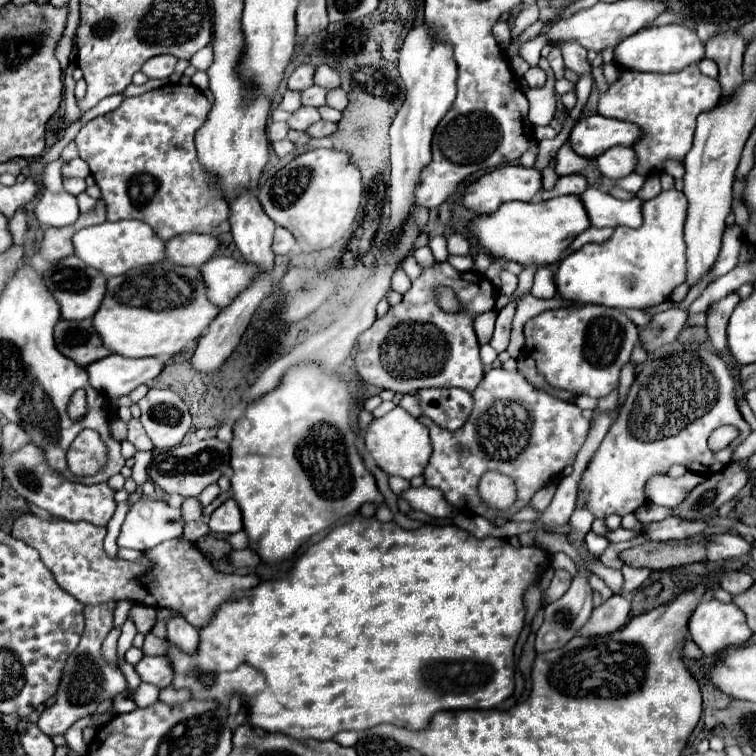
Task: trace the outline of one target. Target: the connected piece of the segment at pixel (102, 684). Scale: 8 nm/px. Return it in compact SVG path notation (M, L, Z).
M102 603L96 607L86 607L86 629L84 629L78 649L70 655L70 659L64 667L64 675L62 675L62 681L60 681L60 687L56 693L56 703L46 707L46 711L42 711L42 715L38 719L38 727L46 735L50 735L50 737L64 735L78 719L92 715L104 699L116 697L118 693L126 691L126 679L124 679L122 671L118 667L110 667L102 659L102 653L100 653L102 641L114 627L114 623L112 623L114 607L116 607L116 603Z

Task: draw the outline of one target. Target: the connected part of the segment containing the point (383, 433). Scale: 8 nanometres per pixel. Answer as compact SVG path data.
M394 407L382 419L374 419L364 435L364 441L366 441L366 449L372 453L380 469L384 469L388 475L398 475L404 479L422 475L432 453L428 427L424 427L416 417L412 417L402 407Z

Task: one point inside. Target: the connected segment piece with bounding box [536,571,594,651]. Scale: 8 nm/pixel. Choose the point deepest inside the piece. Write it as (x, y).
(563, 618)

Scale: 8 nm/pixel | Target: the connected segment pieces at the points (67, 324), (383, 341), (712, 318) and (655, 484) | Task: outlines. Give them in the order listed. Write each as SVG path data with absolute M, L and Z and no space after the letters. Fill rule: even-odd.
M92 319L60 321L56 325L54 341L56 341L56 349L62 355L74 359L82 367L110 355L110 351L102 345L100 335L92 327Z
M446 261L424 267L422 275L412 281L402 303L388 309L384 317L376 319L374 325L358 337L356 371L366 383L390 389L398 395L416 393L426 387L460 387L472 393L484 377L472 315L494 309L496 295L498 289L480 271L460 273ZM438 287L452 289L456 299L462 303L462 311L448 313L440 309L436 295Z
M728 295L720 303L714 303L708 309L708 323L706 323L708 339L714 345L716 353L722 357L730 355L728 345L726 345L726 325L728 325L728 319L730 319L734 307L738 305L738 301L740 301L738 295Z
M687 471L682 477L670 477L668 473L652 475L646 483L646 499L664 505L664 507L676 507L680 501L684 501L684 495L692 491L692 487L705 481L705 477Z

